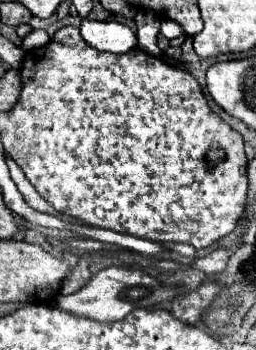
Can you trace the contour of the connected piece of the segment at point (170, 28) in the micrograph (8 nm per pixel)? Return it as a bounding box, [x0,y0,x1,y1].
[161,19,185,39]

